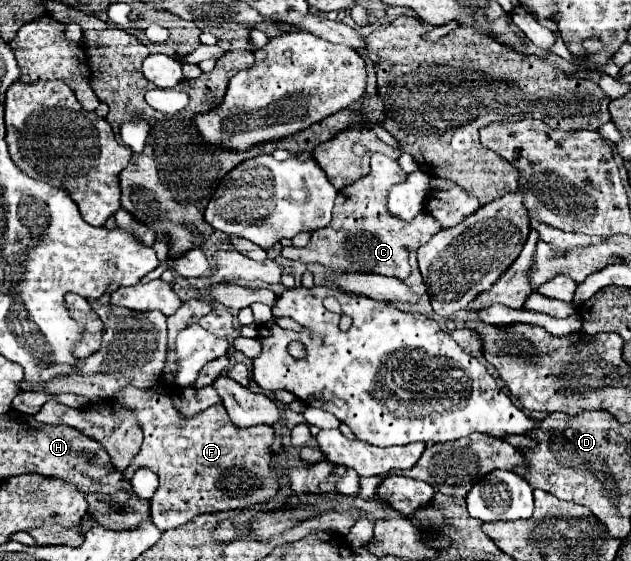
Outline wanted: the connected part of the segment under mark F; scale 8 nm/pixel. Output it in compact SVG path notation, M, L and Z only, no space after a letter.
M122 388L114 394L114 400L134 414L144 434L138 456L124 470L126 478L132 478L134 468L140 466L152 468L160 478L160 486L152 498L152 522L160 530L178 528L204 514L266 504L280 490L280 476L270 448L274 442L274 430L270 426L260 424L238 430L230 424L222 404L186 418L178 412L170 396L164 396L154 388Z

